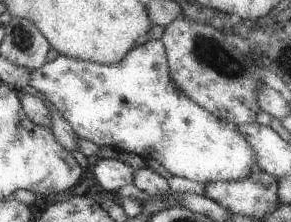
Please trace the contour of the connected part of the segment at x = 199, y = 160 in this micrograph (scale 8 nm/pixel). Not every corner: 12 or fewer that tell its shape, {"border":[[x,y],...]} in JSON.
{"border":[[161,40],[31,73],[98,146],[206,183],[260,170],[172,80]]}

